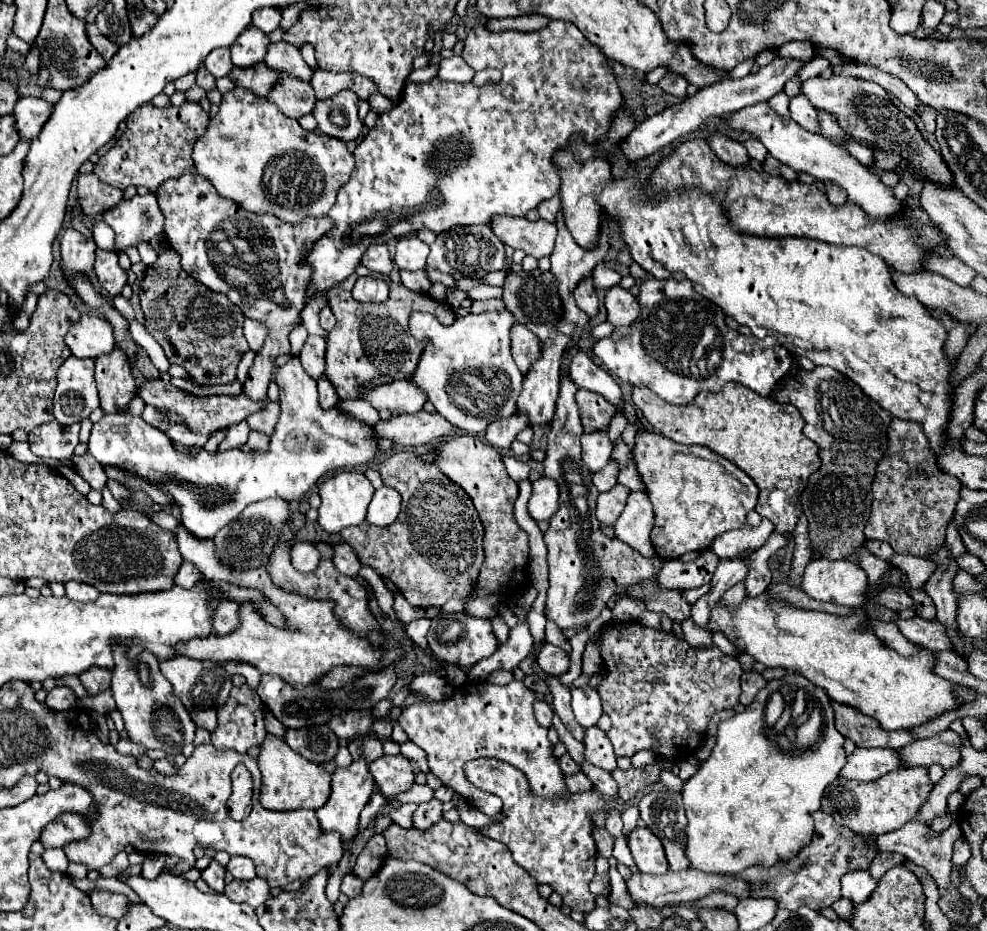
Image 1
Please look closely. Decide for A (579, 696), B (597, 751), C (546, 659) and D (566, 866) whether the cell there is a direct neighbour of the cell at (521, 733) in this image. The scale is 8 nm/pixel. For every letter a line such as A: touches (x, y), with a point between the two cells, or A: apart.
A: apart
B: apart
C: apart
D: touches (515, 768)

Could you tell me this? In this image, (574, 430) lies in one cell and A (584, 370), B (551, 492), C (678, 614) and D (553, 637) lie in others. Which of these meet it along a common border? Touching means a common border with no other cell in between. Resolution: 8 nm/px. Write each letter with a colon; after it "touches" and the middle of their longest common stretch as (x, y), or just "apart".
A: touches (572, 381)
B: touches (559, 493)
C: touches (639, 582)
D: touches (555, 624)

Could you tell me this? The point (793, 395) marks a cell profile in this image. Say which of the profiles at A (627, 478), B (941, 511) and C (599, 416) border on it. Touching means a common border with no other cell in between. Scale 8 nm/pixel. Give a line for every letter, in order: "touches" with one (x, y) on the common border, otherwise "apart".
A: apart
B: touches (886, 432)
C: apart

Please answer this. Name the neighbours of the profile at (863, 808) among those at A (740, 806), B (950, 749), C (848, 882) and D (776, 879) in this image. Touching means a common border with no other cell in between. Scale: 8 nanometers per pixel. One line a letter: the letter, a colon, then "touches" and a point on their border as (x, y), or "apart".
A: touches (825, 789)
B: touches (916, 766)
C: apart
D: touches (841, 824)

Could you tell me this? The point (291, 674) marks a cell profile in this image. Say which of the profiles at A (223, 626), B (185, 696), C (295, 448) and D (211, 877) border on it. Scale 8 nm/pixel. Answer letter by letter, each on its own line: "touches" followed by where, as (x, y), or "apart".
A: touches (233, 629)
B: touches (198, 659)
C: touches (193, 534)
D: apart

